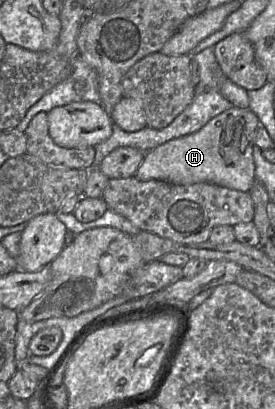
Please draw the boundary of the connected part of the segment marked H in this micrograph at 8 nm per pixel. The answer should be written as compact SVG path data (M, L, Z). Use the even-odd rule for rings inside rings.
M232 107L209 120L198 131L146 152L135 176L142 181L155 179L175 185L208 182L249 192L256 182L253 146L259 125L258 117L249 108Z

